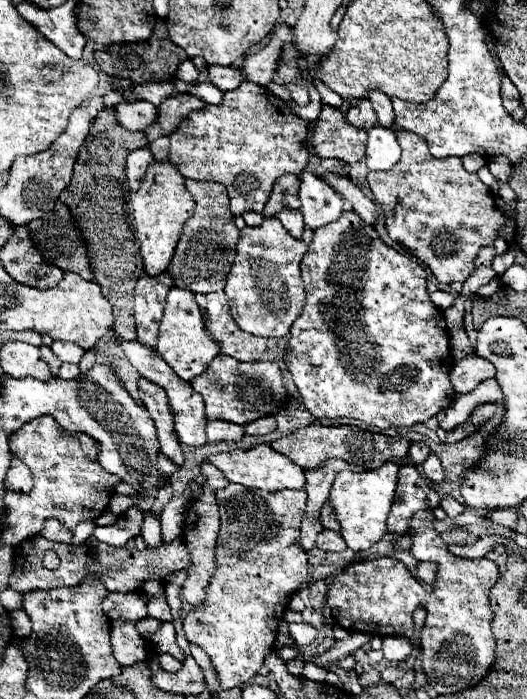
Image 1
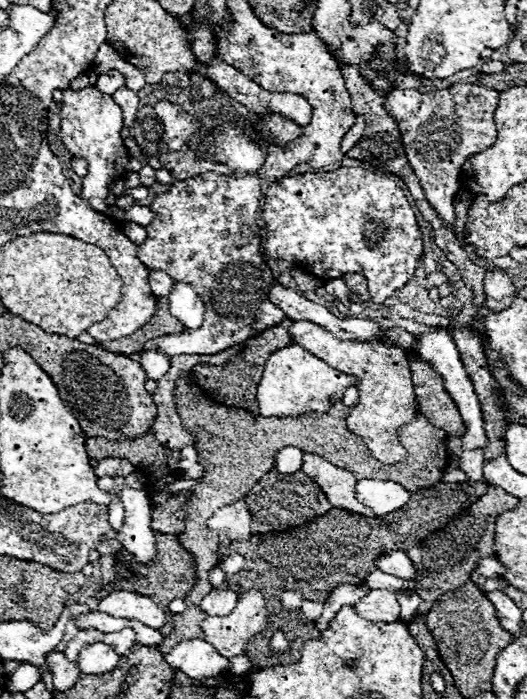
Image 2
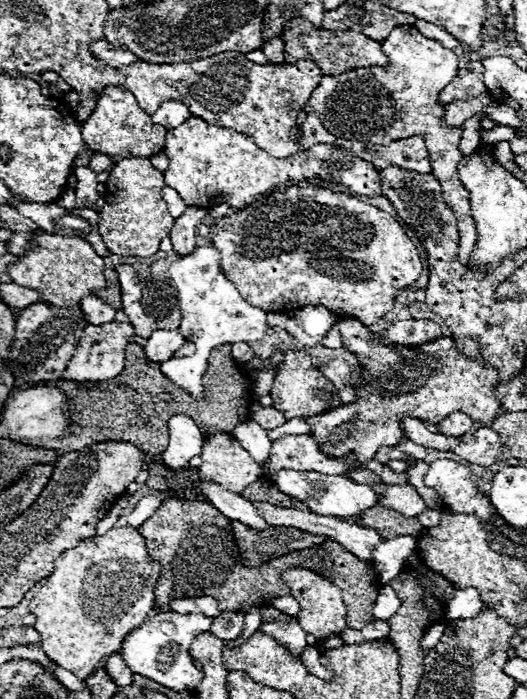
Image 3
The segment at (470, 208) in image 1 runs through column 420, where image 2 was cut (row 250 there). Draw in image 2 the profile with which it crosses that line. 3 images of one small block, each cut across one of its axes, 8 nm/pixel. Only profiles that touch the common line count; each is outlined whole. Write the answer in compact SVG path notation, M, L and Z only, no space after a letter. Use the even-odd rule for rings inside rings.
M204 172L196 178L176 180L168 192L152 198L154 220L148 224L148 238L138 248L138 258L150 270L166 270L170 278L178 282L190 282L194 292L206 302L206 318L200 330L186 330L174 336L162 336L152 340L154 346L170 356L176 354L218 354L234 344L248 340L254 332L264 332L280 324L286 314L274 306L268 298L268 288L278 282L268 264L262 258L262 234L260 220L262 188L258 176L224 176L218 172Z

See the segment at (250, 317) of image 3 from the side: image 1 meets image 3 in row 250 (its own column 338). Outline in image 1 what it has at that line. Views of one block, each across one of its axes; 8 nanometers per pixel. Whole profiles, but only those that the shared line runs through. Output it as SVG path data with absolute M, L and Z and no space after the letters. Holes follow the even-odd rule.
M304 168L300 174L300 212L304 216L304 224L312 230L318 230L340 218L344 200L342 196L318 174Z

